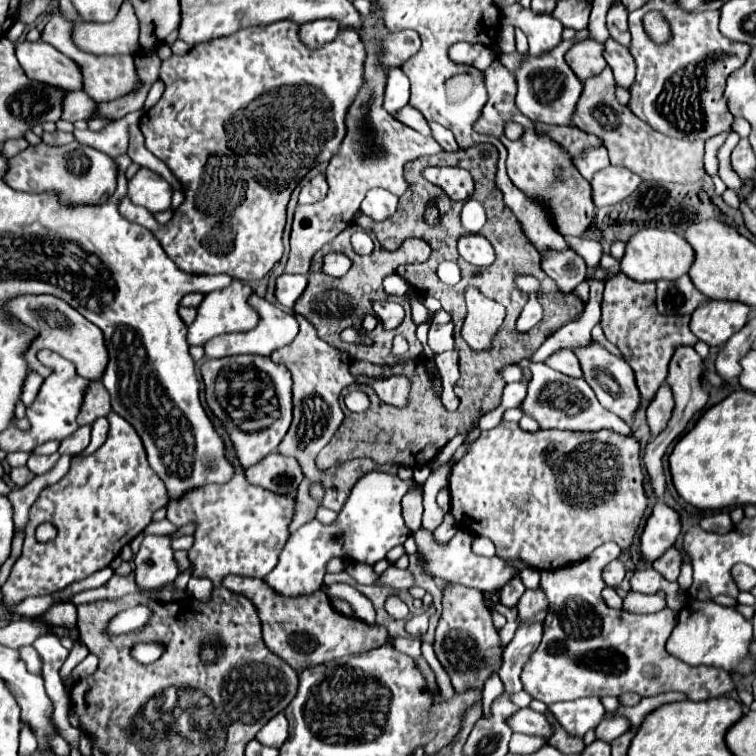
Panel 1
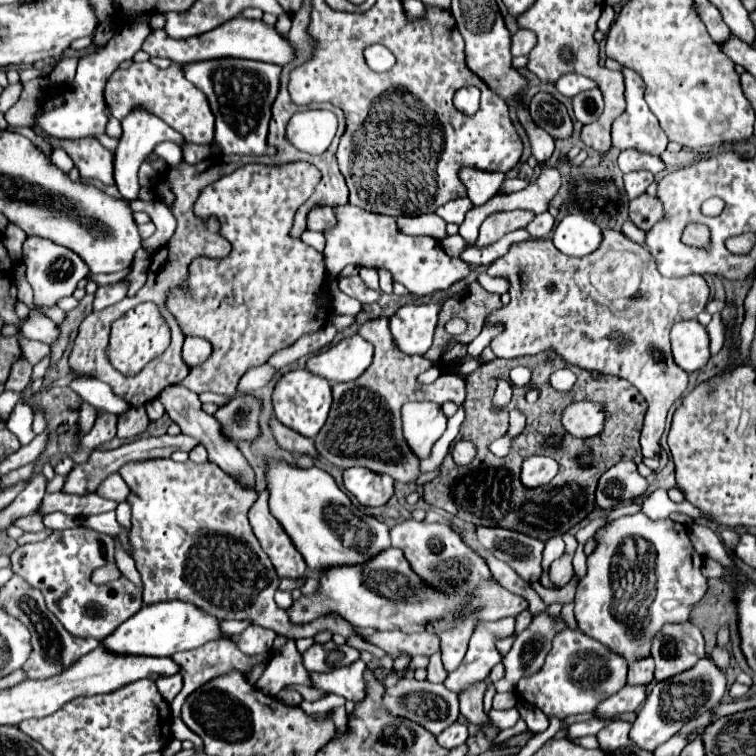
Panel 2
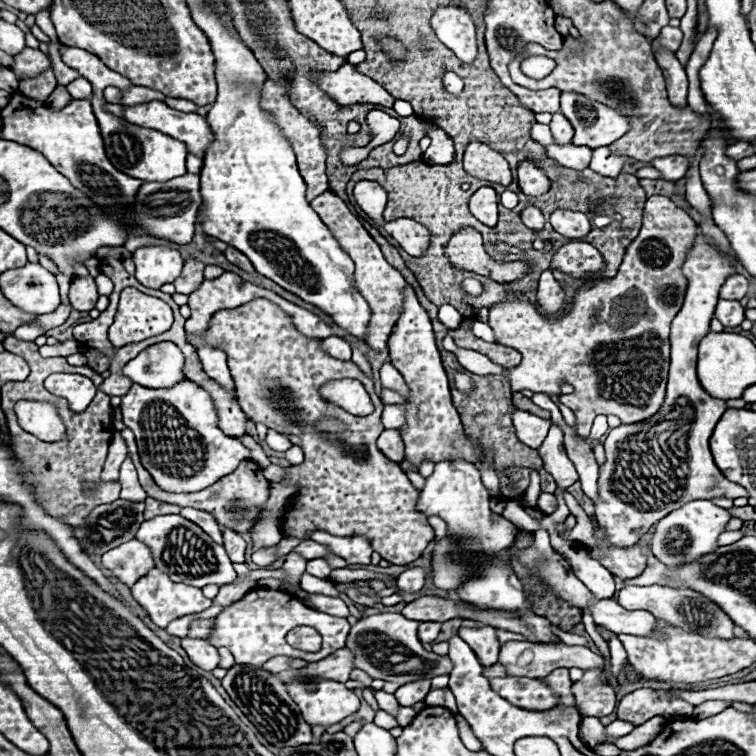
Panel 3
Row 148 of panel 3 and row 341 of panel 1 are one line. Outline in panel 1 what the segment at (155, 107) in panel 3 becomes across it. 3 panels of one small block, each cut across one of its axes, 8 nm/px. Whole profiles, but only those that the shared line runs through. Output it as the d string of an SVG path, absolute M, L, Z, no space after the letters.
M232 280L230 286L206 294L204 302L198 308L196 320L188 326L188 344L204 346L210 338L214 338L218 334L226 334L226 332L248 332L248 330L252 330L258 324L258 320L260 320L258 312L248 302L252 294L254 294L254 288L250 288L242 280Z

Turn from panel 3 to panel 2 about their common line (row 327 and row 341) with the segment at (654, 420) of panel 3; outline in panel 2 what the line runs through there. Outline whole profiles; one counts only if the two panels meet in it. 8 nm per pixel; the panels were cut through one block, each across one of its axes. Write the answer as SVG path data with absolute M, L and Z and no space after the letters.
M698 320L678 322L672 328L672 354L676 364L686 372L700 370L710 358L710 338Z

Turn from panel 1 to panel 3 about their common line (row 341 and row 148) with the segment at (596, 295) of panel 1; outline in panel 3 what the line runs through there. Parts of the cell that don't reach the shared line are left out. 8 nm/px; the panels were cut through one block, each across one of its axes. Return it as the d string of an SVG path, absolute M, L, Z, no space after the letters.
M572 142L568 144L552 144L546 146L546 152L552 160L560 162L566 168L574 168L574 170L584 170L590 164L592 158L592 148L584 148L584 146L576 146Z

